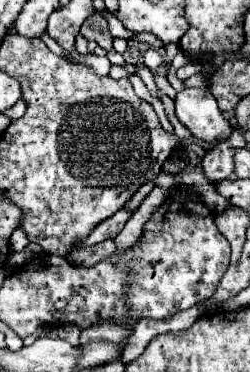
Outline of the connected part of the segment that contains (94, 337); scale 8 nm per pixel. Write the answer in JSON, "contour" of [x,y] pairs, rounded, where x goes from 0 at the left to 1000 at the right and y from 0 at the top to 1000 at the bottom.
{"contour":[[[404,863],[404,874],[372,874],[372,884],[324,884],[320,925],[340,930],[360,917],[480,922],[516,901],[524,884],[500,884],[500,874],[436,874],[436,863]]]}

